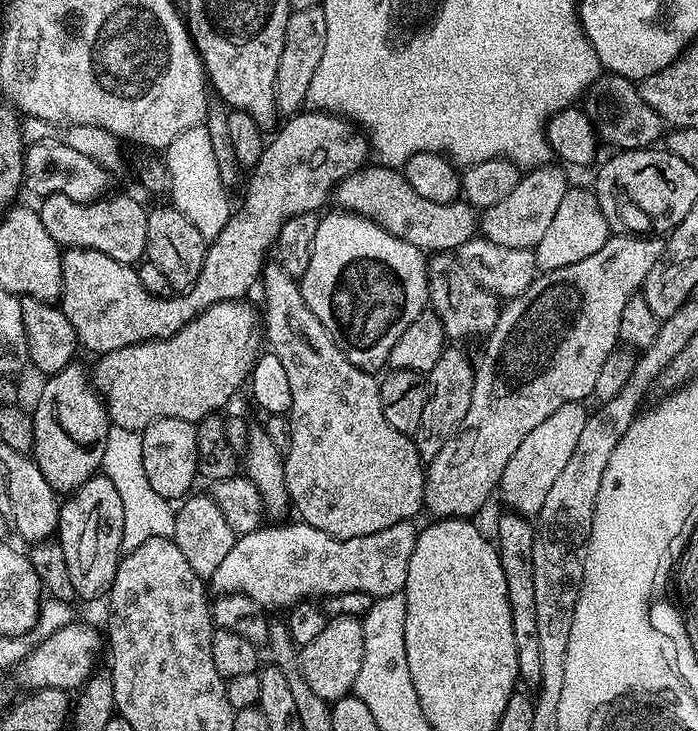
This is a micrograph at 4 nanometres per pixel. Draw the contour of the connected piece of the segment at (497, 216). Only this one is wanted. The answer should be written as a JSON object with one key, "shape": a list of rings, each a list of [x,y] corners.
{"shape":[[[541,166],[525,171],[518,186],[514,186],[514,191],[507,198],[483,209],[478,216],[479,235],[490,242],[498,242],[498,246],[535,249],[536,244],[542,242],[542,237],[546,235],[546,229],[570,187],[568,176],[563,172],[565,169],[552,167]]]}

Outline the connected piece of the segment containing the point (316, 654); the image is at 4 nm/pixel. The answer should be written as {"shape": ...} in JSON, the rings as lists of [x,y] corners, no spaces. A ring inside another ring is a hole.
{"shape":[[[338,616],[329,619],[322,634],[299,649],[300,669],[306,682],[310,682],[310,690],[314,690],[318,698],[329,702],[349,695],[355,689],[358,670],[362,666],[362,650],[366,650],[364,626],[357,617]]]}

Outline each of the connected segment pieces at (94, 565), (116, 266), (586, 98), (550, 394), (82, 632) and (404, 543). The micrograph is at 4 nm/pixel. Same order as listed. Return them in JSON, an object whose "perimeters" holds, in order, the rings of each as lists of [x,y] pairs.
{"perimeters":[[[[103,474],[91,476],[61,503],[60,521],[56,527],[58,543],[62,546],[62,554],[66,554],[70,582],[74,582],[74,590],[81,601],[107,597],[120,565],[123,529],[122,497],[114,482]]],[[[301,110],[295,114],[289,115],[288,120],[279,125],[275,129],[274,135],[276,137],[273,140],[269,139],[264,145],[264,153],[262,158],[258,158],[258,162],[250,169],[252,176],[247,177],[246,188],[248,184],[248,194],[244,198],[244,205],[233,211],[232,215],[228,217],[226,226],[222,226],[222,230],[216,235],[216,239],[211,241],[207,245],[204,254],[204,265],[202,270],[198,274],[198,278],[194,282],[194,286],[188,289],[183,294],[173,294],[167,298],[163,296],[155,296],[150,294],[146,290],[146,286],[142,286],[140,281],[139,271],[133,265],[123,264],[122,262],[114,262],[114,258],[110,258],[106,254],[102,254],[98,250],[86,250],[85,248],[70,248],[67,249],[61,255],[60,261],[62,262],[62,292],[58,301],[58,307],[64,311],[66,318],[70,318],[70,326],[74,326],[74,334],[76,335],[77,341],[81,345],[84,344],[89,348],[90,351],[96,352],[95,354],[103,354],[110,350],[118,350],[122,346],[130,346],[131,344],[141,344],[147,340],[166,340],[169,336],[173,336],[178,330],[182,330],[182,326],[186,326],[191,320],[196,319],[198,314],[202,314],[212,304],[218,302],[226,302],[227,300],[242,300],[245,299],[249,294],[248,291],[252,287],[257,287],[258,281],[261,279],[262,271],[264,269],[266,261],[269,259],[270,253],[273,251],[278,234],[282,230],[284,223],[291,218],[291,216],[297,216],[303,212],[316,212],[317,210],[323,209],[324,203],[329,203],[330,197],[333,195],[334,190],[339,184],[345,180],[348,176],[359,171],[360,168],[365,167],[369,163],[368,156],[370,157],[370,145],[368,143],[367,135],[357,125],[353,124],[350,120],[345,120],[342,116],[337,116],[335,112],[321,112],[319,110]]],[[[611,74],[601,75],[599,80],[595,80],[588,91],[582,97],[582,107],[588,115],[588,120],[595,128],[597,137],[601,141],[604,140],[608,144],[613,144],[613,149],[627,150],[630,148],[650,148],[657,143],[656,140],[665,135],[666,125],[662,117],[658,114],[658,110],[654,110],[651,106],[646,106],[646,102],[642,102],[639,87],[633,81],[614,76]]],[[[640,234],[634,236],[609,235],[606,246],[602,246],[602,250],[582,258],[582,262],[562,266],[553,272],[540,272],[535,282],[528,289],[522,294],[518,294],[513,300],[507,301],[501,307],[498,322],[494,326],[494,330],[488,333],[486,337],[488,345],[484,348],[484,357],[481,358],[480,364],[478,360],[474,368],[476,377],[470,398],[470,410],[466,410],[466,418],[461,422],[457,432],[448,439],[446,446],[442,446],[442,450],[438,452],[436,457],[427,463],[424,474],[424,508],[426,512],[429,512],[429,517],[441,520],[475,517],[475,512],[482,511],[484,503],[491,496],[494,496],[494,493],[499,489],[502,470],[506,470],[506,462],[510,462],[510,457],[514,455],[514,450],[518,450],[522,438],[526,438],[526,434],[530,434],[530,430],[534,430],[534,426],[541,424],[545,418],[550,418],[550,414],[554,414],[554,410],[558,410],[558,406],[562,406],[566,402],[584,402],[587,401],[587,396],[593,395],[594,382],[598,382],[598,373],[601,372],[602,366],[606,363],[606,358],[610,358],[610,354],[617,351],[622,310],[626,307],[626,302],[630,302],[630,298],[643,289],[646,274],[650,274],[654,262],[658,262],[662,244],[661,241],[656,240],[659,239],[645,238]]],[[[73,622],[56,633],[41,639],[31,652],[18,665],[20,680],[28,690],[37,688],[62,688],[65,690],[79,689],[88,681],[97,667],[96,655],[102,652],[102,636],[88,624]]],[[[276,522],[273,523],[276,524],[273,528],[261,526],[252,532],[237,535],[234,546],[230,546],[230,554],[226,554],[226,559],[218,565],[218,570],[214,570],[210,578],[211,591],[216,594],[241,592],[254,598],[254,602],[258,602],[265,610],[287,610],[305,598],[316,598],[312,596],[327,598],[347,592],[365,592],[375,598],[393,596],[396,592],[404,591],[410,554],[414,554],[416,545],[418,528],[415,523],[395,524],[386,530],[378,530],[378,534],[366,534],[362,538],[349,540],[335,540],[330,534],[303,522],[284,523],[288,522]]]]}

